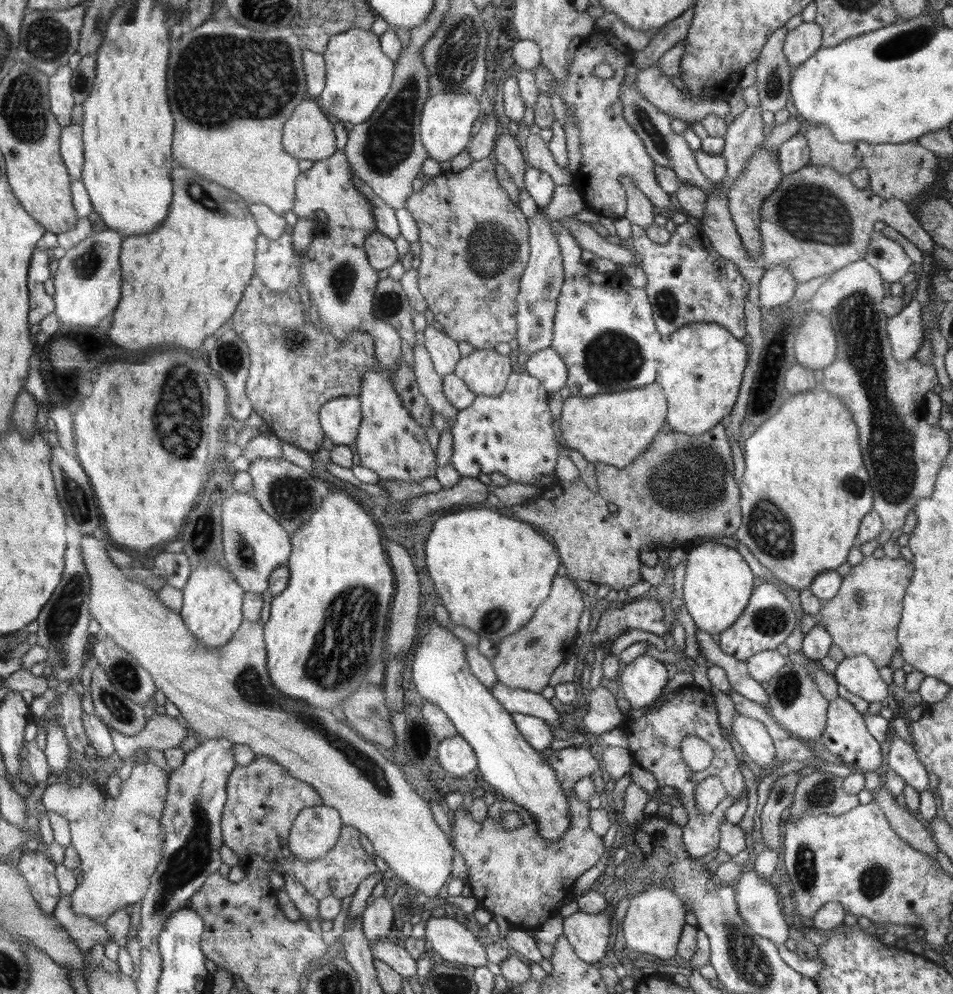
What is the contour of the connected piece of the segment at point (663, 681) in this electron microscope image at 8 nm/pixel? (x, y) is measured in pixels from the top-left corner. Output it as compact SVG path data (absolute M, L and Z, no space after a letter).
M647 652L632 663L622 665L618 680L634 711L651 706L658 696L664 694L667 682L666 663L654 659Z

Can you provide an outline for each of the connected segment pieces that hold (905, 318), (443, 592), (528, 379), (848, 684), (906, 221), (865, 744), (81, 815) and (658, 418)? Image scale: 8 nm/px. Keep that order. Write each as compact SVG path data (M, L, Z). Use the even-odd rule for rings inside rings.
M915 292L912 295L912 302L887 320L892 354L899 362L914 357L926 338L921 307Z
M487 507L484 508L467 508L463 511L456 513L450 513L445 516L441 516L433 524L430 534L426 542L426 566L428 572L431 574L432 582L436 588L435 592L439 596L444 608L448 611L451 625L463 625L470 630L477 633L480 637L485 637L490 640L499 643L500 639L504 639L511 634L514 634L517 630L528 624L528 621L535 615L538 610L538 606L544 602L544 598L549 595L551 591L550 584L552 584L552 578L556 575L556 570L560 566L559 554L555 550L555 546L551 540L537 528L532 527L530 524L522 521L520 518L516 519L514 516L507 517L498 513L495 509L491 510Z
M524 369L518 371L512 371L508 377L506 386L504 390L498 396L486 396L486 395L476 395L476 399L472 402L471 406L464 408L458 412L456 416L456 422L451 428L451 433L453 436L454 446L453 446L453 455L451 458L451 464L453 465L454 470L461 474L462 477L472 477L478 478L479 474L488 474L500 473L504 475L508 480L519 482L522 484L533 484L537 478L540 478L543 474L549 475L552 472L555 472L555 466L557 463L557 458L559 457L558 448L556 447L556 435L554 435L554 418L552 417L550 408L549 408L549 393L546 392L544 385L533 376L530 376Z
M866 655L845 657L834 672L835 681L869 703L882 702L888 694L879 668Z
M806 165L804 168L783 176L776 190L761 204L760 234L762 264L765 269L784 266L790 269L796 283L814 278L828 278L836 270L864 260L876 222L884 222L906 237L924 253L932 254L934 240L917 221L909 208L900 199L888 199L875 195L868 186L856 188L849 175L840 174L831 166Z
M842 697L829 701L827 725L824 732L822 732L820 741L830 753L838 756L845 766L865 774L880 769L882 765L882 752L881 744L868 732L863 718L864 715L858 712L849 701L842 699Z
M137 764L132 775L120 785L117 798L112 798L106 791L99 790L91 780L84 780L78 787L72 787L63 780L50 784L42 796L46 812L58 812L68 820L71 845L79 854L82 873L76 890L69 896L71 907L80 915L89 916L96 922L103 923L116 911L124 911L128 905L144 900L151 884L151 876L163 857L162 814L168 796L167 776L156 764Z
M657 382L622 392L600 393L587 397L570 395L563 400L560 430L566 440L566 446L578 450L588 462L624 468L632 464L635 458L649 447L656 434L666 428L666 404L665 394Z

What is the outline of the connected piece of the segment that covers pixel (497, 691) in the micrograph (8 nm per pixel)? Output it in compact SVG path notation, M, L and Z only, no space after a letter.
M496 681L490 688L491 693L508 712L537 716L545 720L549 726L558 722L556 702L546 699L541 693L524 689L510 688Z

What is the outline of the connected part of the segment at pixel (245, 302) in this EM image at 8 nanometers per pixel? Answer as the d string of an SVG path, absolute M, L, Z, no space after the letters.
M255 275L251 284L245 288L242 299L232 315L230 328L244 340L249 348L247 396L254 413L270 426L271 433L281 441L289 442L310 456L314 456L322 447L325 436L319 421L320 408L337 397L358 397L365 372L377 366L372 336L364 332L354 332L344 342L336 340L323 327L314 327L302 303L292 302L292 298L285 292L268 290L268 287L262 284L262 280Z

